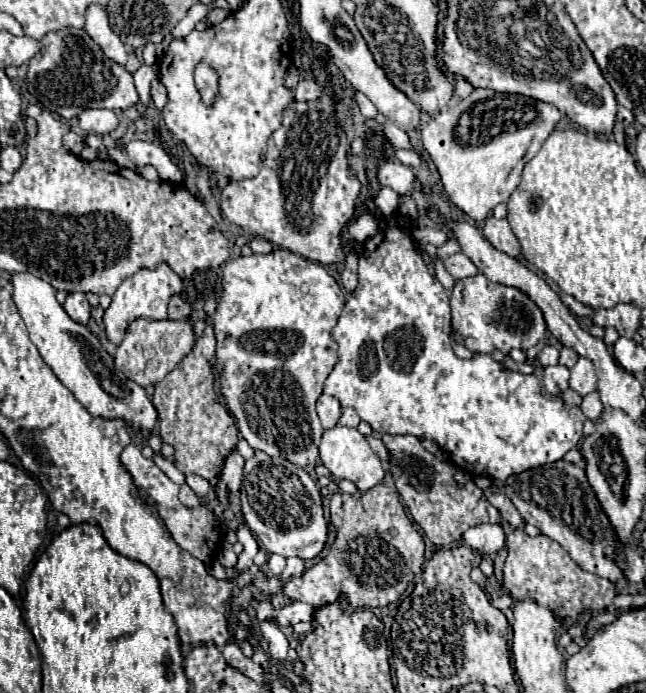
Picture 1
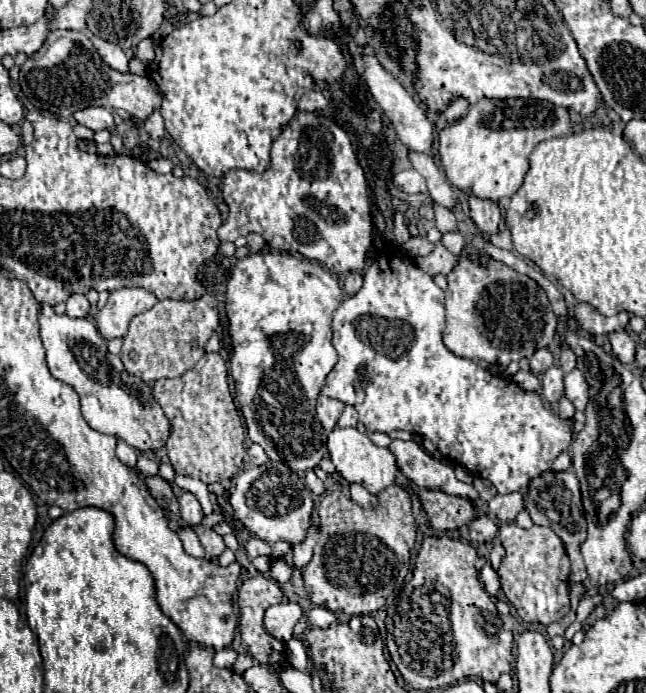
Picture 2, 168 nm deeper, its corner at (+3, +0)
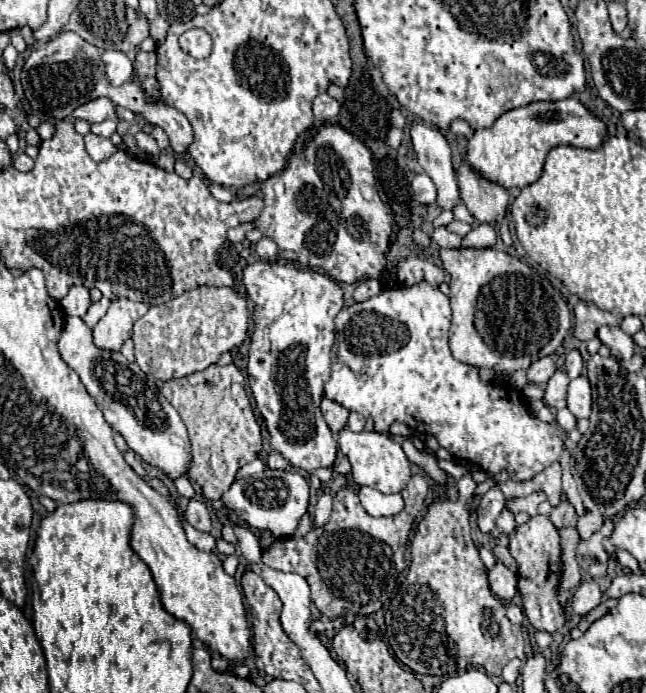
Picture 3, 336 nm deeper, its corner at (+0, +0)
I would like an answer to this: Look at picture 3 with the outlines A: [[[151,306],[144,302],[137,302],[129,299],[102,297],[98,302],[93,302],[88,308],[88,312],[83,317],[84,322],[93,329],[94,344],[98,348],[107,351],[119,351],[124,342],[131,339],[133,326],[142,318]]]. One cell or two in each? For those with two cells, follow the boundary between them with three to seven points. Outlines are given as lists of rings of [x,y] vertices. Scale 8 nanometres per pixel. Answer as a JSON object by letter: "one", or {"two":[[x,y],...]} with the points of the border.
{"A":{"two":[[112,299],[105,313],[93,328]]}}

